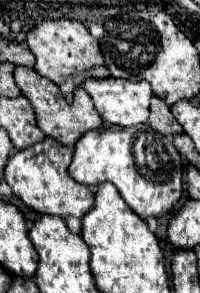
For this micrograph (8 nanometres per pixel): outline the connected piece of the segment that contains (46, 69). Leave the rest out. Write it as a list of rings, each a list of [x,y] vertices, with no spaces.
[[[45,20],[27,34],[27,46],[35,54],[35,70],[55,82],[67,100],[73,100],[73,90],[87,78],[109,78],[99,42],[89,34],[87,26],[77,20]]]

